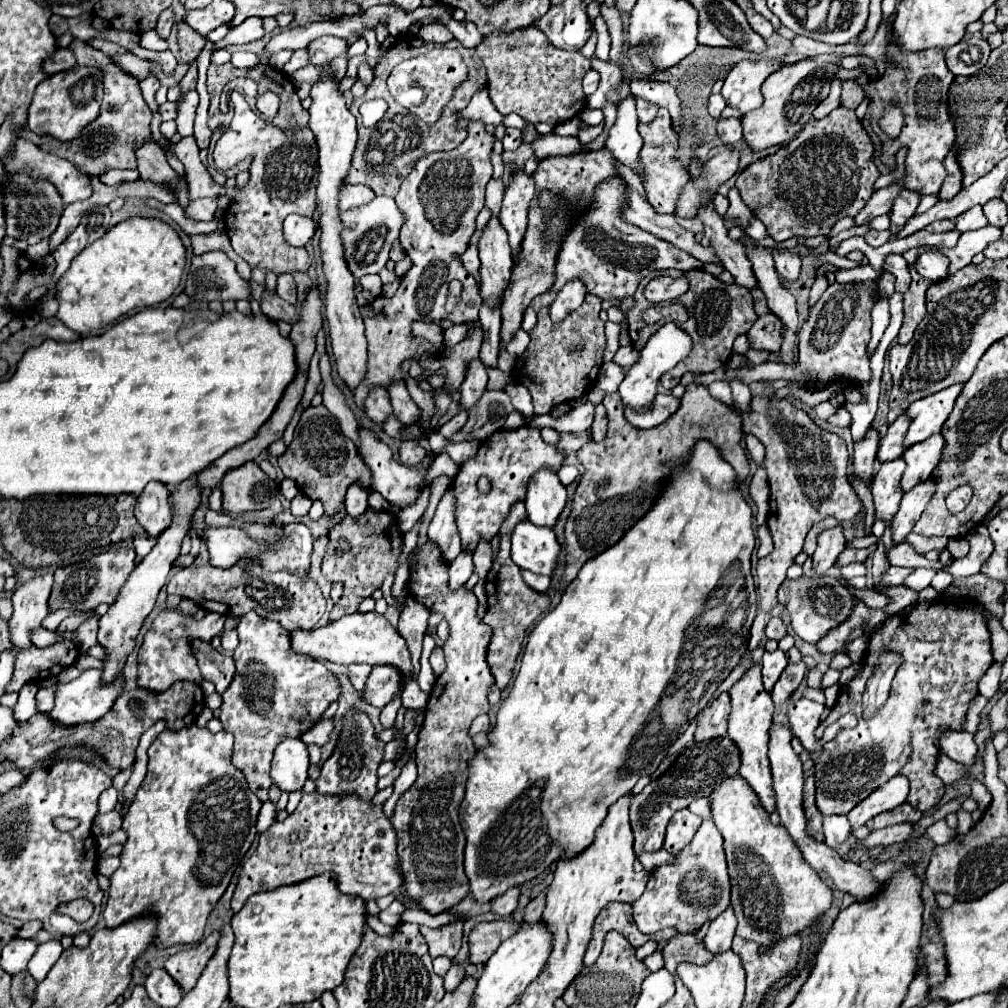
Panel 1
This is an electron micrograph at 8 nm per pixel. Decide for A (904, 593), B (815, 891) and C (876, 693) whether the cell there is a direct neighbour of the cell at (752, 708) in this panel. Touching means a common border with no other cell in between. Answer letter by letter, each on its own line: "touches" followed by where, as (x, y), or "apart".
A: apart
B: touches (755, 794)
C: apart

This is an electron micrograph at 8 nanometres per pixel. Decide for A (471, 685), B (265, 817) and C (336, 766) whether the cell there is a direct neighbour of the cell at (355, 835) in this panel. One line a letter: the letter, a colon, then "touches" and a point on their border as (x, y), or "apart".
A: touches (396, 850)
B: touches (268, 826)
C: touches (343, 794)

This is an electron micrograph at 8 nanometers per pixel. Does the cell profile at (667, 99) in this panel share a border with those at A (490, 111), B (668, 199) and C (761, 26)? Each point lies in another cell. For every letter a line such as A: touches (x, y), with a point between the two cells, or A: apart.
A: apart
B: touches (670, 117)
C: apart

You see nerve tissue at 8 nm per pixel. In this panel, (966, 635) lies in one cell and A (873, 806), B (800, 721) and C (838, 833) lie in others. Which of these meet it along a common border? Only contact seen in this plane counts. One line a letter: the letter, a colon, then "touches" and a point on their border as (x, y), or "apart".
A: touches (872, 791)
B: touches (814, 732)
C: touches (835, 814)

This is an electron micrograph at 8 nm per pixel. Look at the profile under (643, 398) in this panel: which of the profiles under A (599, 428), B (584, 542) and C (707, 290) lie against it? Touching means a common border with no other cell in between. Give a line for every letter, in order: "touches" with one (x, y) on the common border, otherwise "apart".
A: apart
B: touches (621, 398)
C: touches (690, 337)

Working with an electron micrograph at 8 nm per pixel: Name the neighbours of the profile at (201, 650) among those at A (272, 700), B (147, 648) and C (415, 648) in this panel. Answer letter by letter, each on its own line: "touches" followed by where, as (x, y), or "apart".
A: touches (233, 677)
B: touches (194, 654)
C: apart

